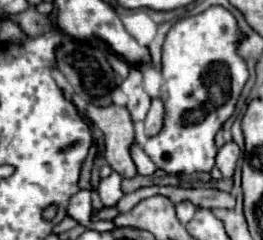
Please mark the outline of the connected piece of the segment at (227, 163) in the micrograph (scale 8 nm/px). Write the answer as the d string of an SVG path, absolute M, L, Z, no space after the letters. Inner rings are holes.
M230 141L222 149L218 149L216 167L222 171L224 177L232 177L234 175L234 167L236 167L236 161L238 161L240 155L241 150L234 141Z

